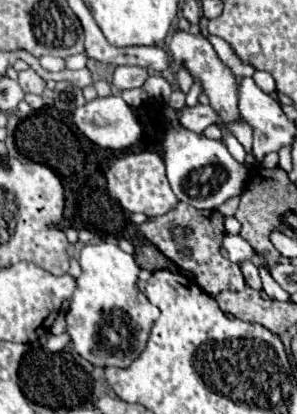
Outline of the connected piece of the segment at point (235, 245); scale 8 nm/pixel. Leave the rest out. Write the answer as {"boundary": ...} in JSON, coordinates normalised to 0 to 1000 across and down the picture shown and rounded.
{"boundary":[[[761,563],[754,587],[747,587],[747,616],[754,616],[761,626],[774,626],[781,635],[801,635],[801,640],[808,640],[815,630],[842,630],[848,640],[909,650],[902,635],[896,635],[896,626],[889,626],[835,582],[822,582],[808,568],[768,568],[768,563]]]}

